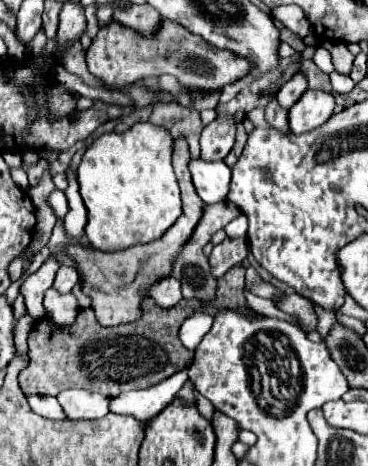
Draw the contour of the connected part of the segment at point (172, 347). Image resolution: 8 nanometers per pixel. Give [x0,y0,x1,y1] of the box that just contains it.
[19,265,253,399]

